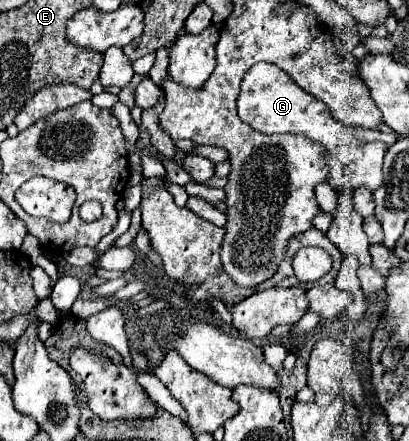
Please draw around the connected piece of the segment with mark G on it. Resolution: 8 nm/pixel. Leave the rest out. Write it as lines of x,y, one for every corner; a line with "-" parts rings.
258,62
244,74
238,94
238,116
262,134
304,134
320,142
328,150
328,184
336,192
354,192
360,186
370,186
370,190
376,190
382,182
382,160
388,146
384,142
362,144
356,140
352,128
334,120
320,100
304,92
284,70
274,64

